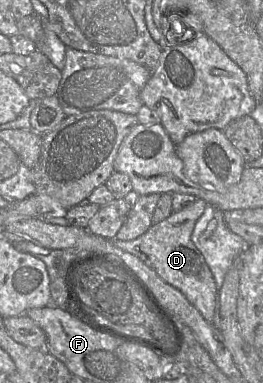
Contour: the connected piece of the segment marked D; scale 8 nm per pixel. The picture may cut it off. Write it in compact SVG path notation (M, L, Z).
M199 198L189 206L172 214L159 223L153 224L143 235L134 240L110 239L113 244L140 258L168 284L180 290L187 300L212 323L215 312L216 282L203 255L194 245L191 235L194 226L203 214L207 203Z

